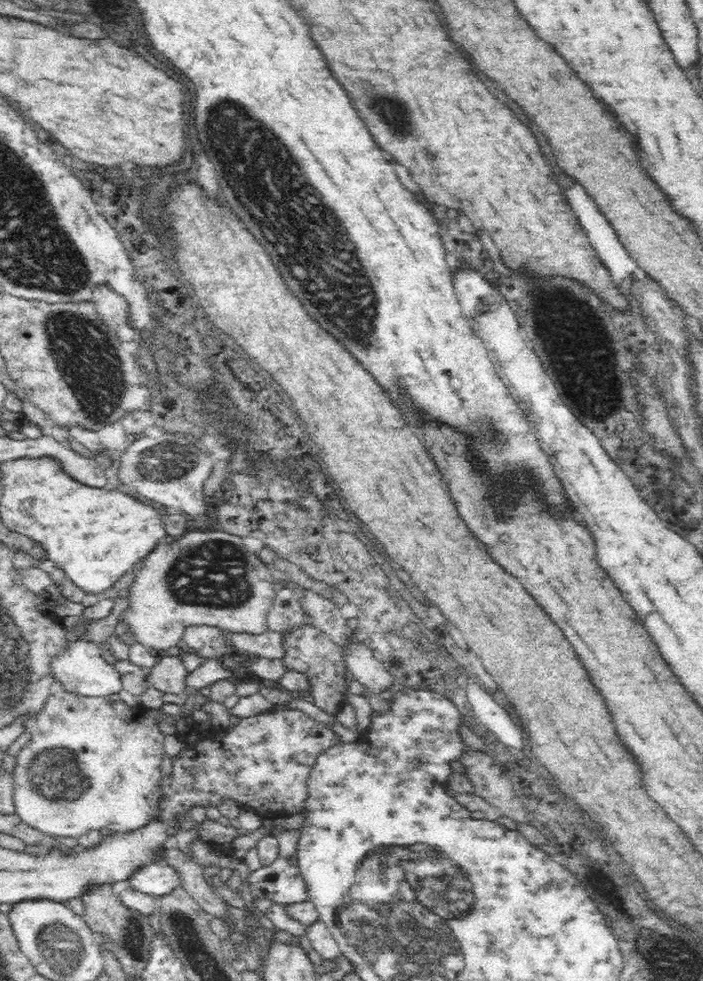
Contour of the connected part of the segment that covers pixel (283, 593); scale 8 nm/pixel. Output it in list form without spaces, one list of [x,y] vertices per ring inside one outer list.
[[[300,588],[295,590],[280,590],[275,593],[272,606],[266,616],[266,628],[285,632],[292,626],[304,624],[306,616],[300,606]]]

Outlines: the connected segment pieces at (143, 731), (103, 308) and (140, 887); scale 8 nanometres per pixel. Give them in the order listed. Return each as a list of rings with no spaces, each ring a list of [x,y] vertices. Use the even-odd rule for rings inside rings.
[[[56,689],[46,700],[45,712],[42,712],[39,718],[32,724],[30,728],[30,741],[18,754],[18,764],[15,768],[13,780],[17,784],[15,789],[16,814],[26,824],[36,828],[44,834],[55,836],[56,838],[80,838],[92,830],[102,830],[108,828],[113,832],[128,834],[146,828],[158,820],[162,820],[164,814],[165,786],[162,776],[162,764],[169,761],[164,752],[164,742],[166,742],[166,734],[160,731],[159,722],[152,720],[148,716],[149,709],[144,706],[128,706],[121,699],[119,701],[110,701],[104,698],[82,697],[76,694],[70,694],[62,690]]]
[[[102,286],[94,291],[94,311],[98,312],[98,318],[104,322],[104,326],[114,331],[120,342],[136,339],[135,332],[126,324],[126,301],[110,288]]]
[[[150,862],[132,871],[127,876],[128,884],[141,893],[151,894],[156,898],[170,892],[178,882],[175,872],[159,862]]]

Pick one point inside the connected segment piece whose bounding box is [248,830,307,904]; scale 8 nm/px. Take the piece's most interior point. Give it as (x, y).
(283, 883)

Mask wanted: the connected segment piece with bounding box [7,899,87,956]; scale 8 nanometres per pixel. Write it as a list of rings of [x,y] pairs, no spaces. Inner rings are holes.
[[[25,900],[12,905],[7,917],[21,950],[29,956],[36,954],[40,940],[38,932],[52,922],[60,922],[76,930],[82,938],[87,936],[84,916],[76,914],[66,902],[46,900]]]

